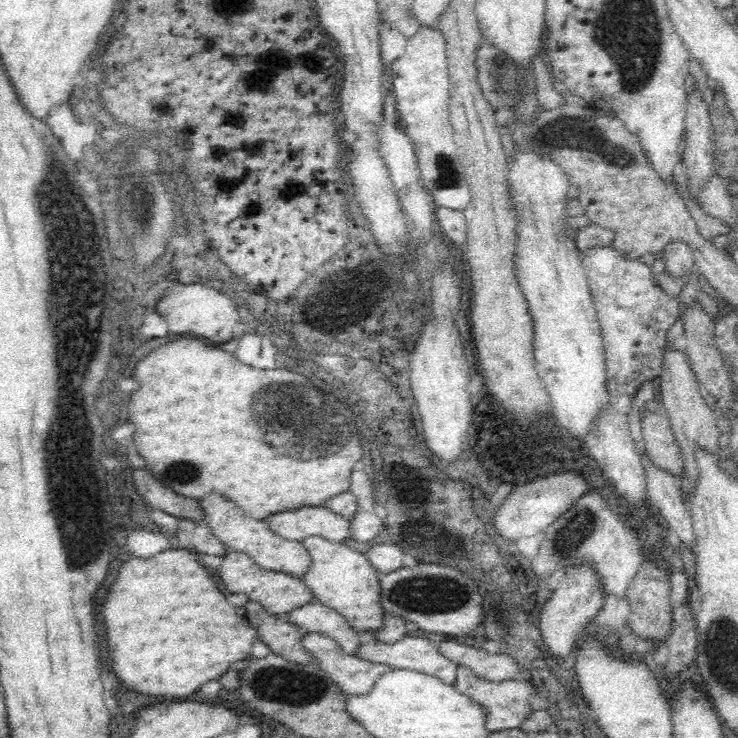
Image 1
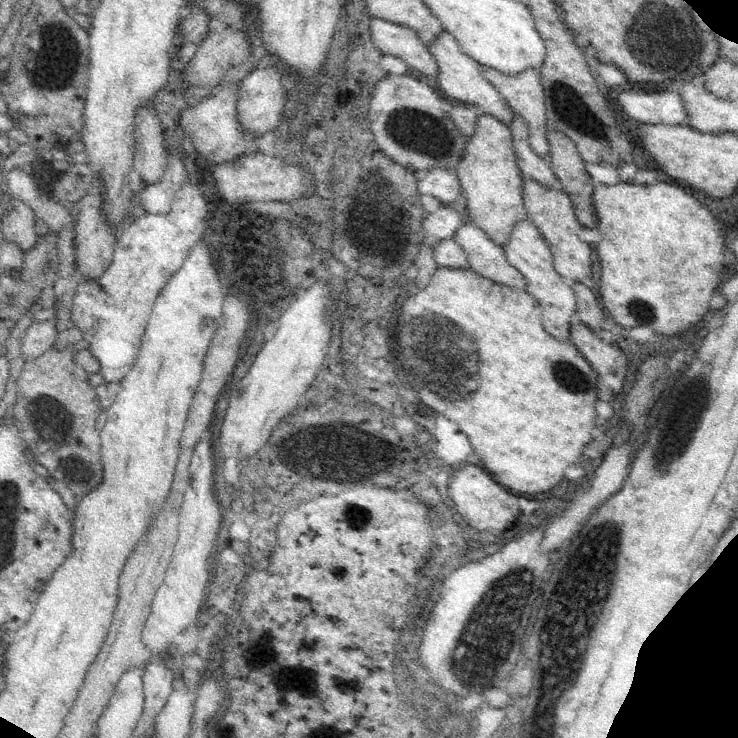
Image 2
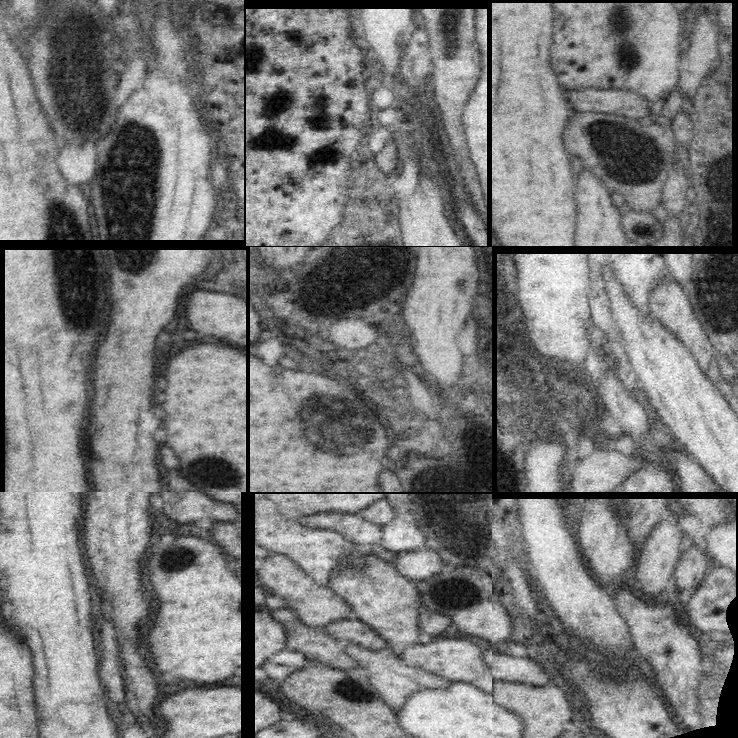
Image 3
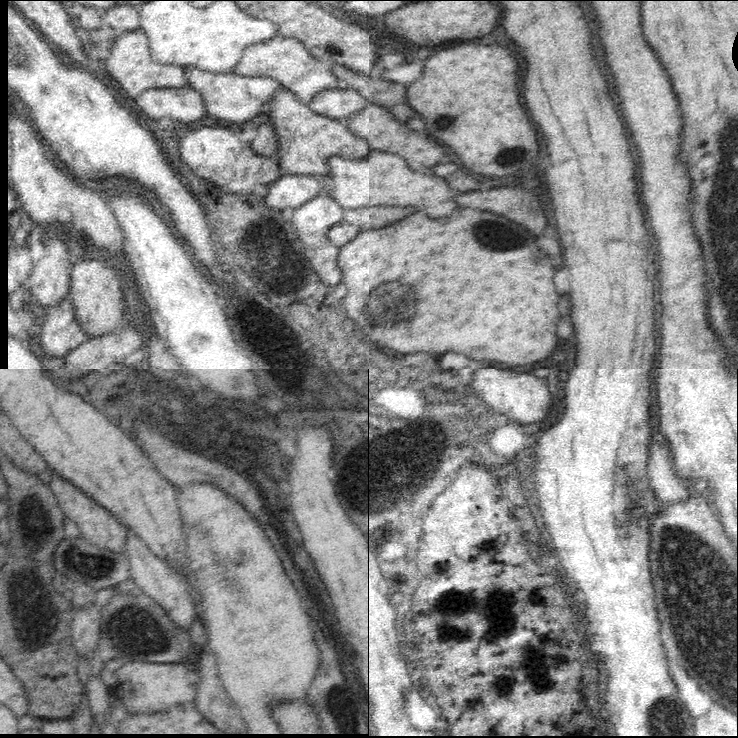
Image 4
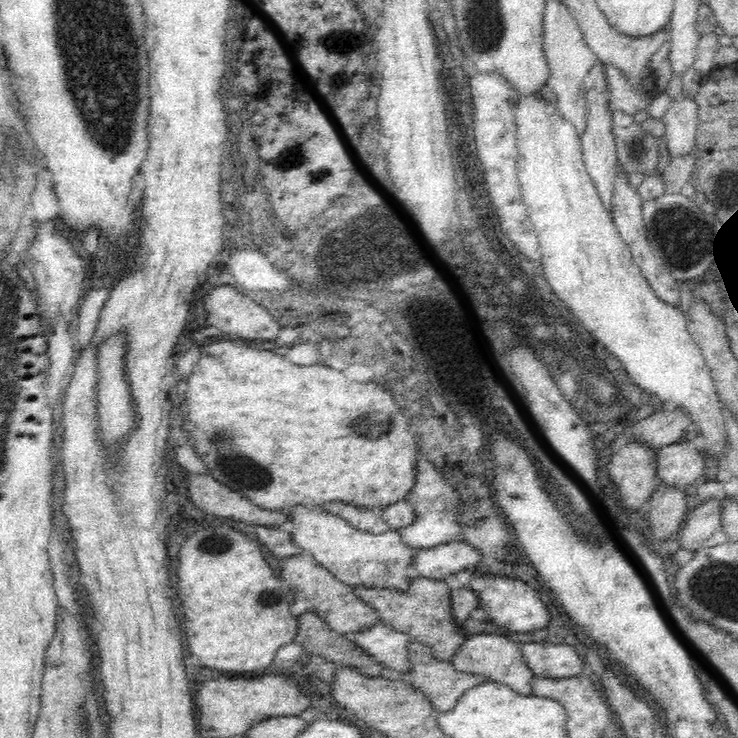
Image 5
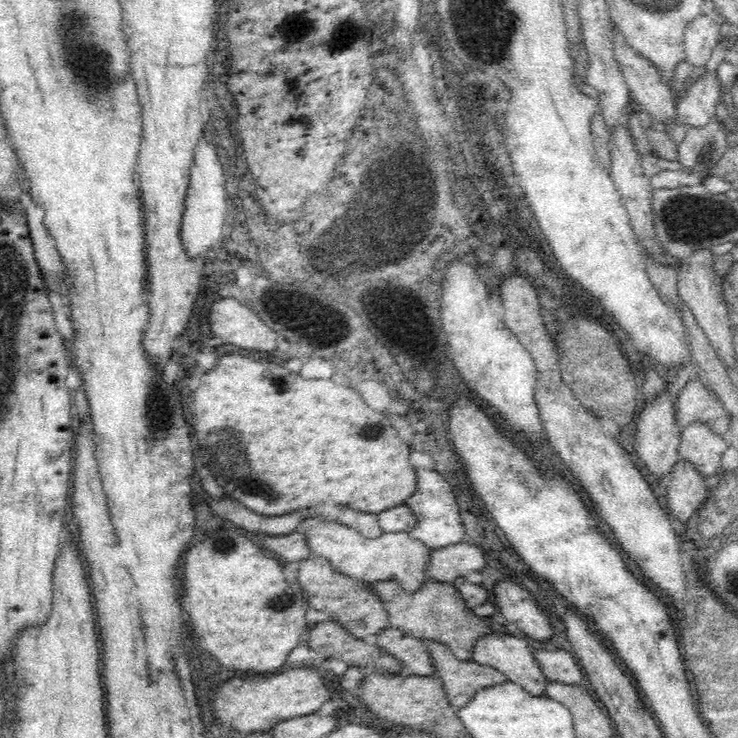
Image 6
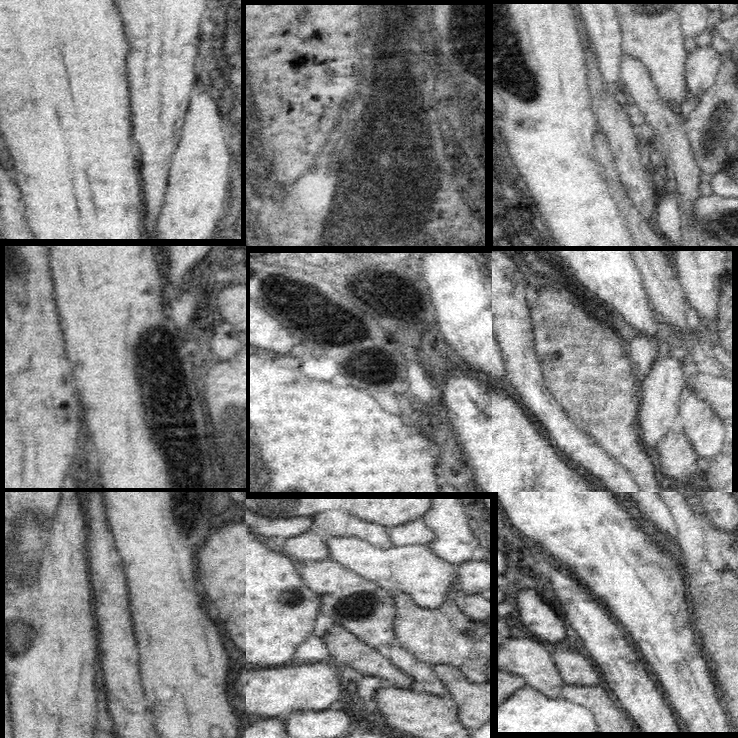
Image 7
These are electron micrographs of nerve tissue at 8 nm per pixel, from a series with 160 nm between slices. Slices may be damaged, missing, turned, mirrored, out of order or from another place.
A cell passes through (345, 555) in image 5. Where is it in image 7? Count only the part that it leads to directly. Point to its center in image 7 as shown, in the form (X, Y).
(416, 569)

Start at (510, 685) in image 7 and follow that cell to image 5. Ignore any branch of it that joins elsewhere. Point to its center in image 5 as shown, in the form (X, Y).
(446, 684)

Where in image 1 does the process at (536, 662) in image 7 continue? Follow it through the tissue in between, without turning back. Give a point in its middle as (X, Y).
(413, 653)

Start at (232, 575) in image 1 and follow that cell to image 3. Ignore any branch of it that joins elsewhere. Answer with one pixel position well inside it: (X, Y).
(317, 606)

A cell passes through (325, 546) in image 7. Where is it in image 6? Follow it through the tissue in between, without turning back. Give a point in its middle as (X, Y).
(296, 547)

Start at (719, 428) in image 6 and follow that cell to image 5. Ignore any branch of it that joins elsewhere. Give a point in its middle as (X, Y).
(668, 426)

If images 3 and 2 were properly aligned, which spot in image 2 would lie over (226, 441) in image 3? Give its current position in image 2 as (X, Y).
(534, 392)

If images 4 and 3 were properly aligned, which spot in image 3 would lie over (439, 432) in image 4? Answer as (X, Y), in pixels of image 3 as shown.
(308, 292)

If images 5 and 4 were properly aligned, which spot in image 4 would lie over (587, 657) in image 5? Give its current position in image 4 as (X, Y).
(124, 112)

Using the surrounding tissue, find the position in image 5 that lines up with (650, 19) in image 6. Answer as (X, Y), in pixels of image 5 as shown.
(635, 8)

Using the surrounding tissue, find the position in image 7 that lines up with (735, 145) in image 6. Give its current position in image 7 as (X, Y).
(732, 145)

